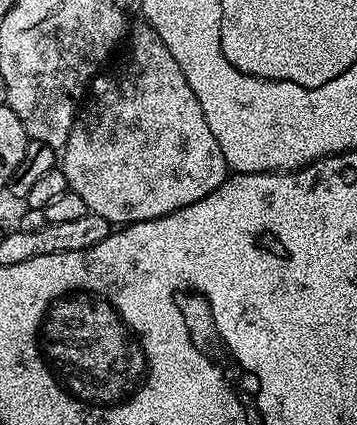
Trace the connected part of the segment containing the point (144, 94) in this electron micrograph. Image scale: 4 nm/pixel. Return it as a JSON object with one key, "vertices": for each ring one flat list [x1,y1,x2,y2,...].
{"vertices":[[147,24,139,25,133,25,130,30,132,47,128,50,128,63,117,74,112,74,109,78,97,76,92,79,86,109,72,125,72,131,62,151,62,169,68,181,68,189,73,190,78,196,82,196,82,200,86,200,86,208,90,214,102,216,113,224,145,222,166,216,178,208,186,208,190,204,202,200,210,192,214,192,214,188,221,186,224,179,230,174,226,156,222,156,222,148,218,148,218,140,214,140,214,132,210,132,210,124,206,124,206,116,202,116,202,104,198,104,198,96,194,96,194,88,190,88,190,84,186,84,186,76,182,76,182,68,178,68,178,60,174,60,174,56,170,56,170,48,166,48,166,44,162,44,155,28]]}

